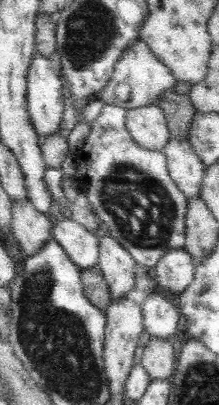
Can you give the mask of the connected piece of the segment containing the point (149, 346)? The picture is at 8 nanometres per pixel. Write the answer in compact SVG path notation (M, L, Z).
M150 337L141 355L141 364L152 380L171 379L177 368L172 343L165 339Z

